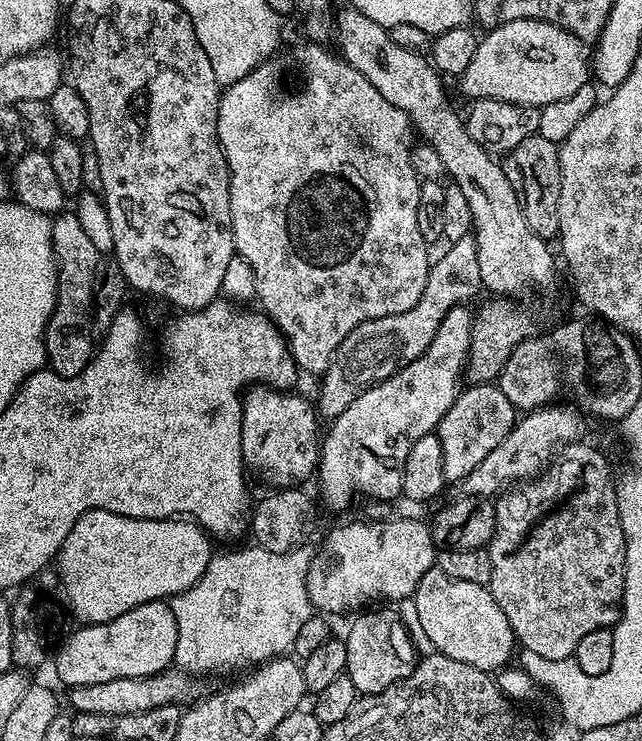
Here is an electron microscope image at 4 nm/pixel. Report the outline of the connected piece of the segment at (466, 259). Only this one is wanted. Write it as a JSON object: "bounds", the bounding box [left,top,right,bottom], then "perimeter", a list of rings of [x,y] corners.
{"bounds":[318,235,482,418],"perimeter":[[[475,235],[458,238],[428,270],[426,286],[420,301],[402,314],[362,322],[342,342],[332,360],[332,366],[323,373],[320,384],[318,412],[321,417],[335,418],[342,414],[354,398],[370,390],[378,382],[393,376],[400,368],[414,362],[430,346],[434,334],[440,329],[444,316],[454,307],[469,303],[471,296],[482,292],[482,274],[478,270],[478,246]]]}

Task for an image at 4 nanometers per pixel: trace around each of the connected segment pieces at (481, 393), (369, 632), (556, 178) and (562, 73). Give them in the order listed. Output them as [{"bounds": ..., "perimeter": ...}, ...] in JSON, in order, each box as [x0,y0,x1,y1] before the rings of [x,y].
[{"bounds":[435,383,518,482],"perimeter":[[[495,383],[472,384],[461,391],[460,397],[446,410],[446,414],[440,419],[440,425],[436,427],[435,433],[442,442],[442,466],[445,481],[462,482],[510,434],[512,427],[516,425],[518,410],[502,394],[502,390]]]},{"bounds":[343,606,418,697],"perimeter":[[[380,606],[375,610],[364,610],[355,617],[356,620],[348,628],[348,636],[343,637],[346,646],[346,675],[354,682],[357,693],[361,697],[376,696],[380,692],[386,691],[390,686],[405,680],[418,663],[416,656],[416,644],[412,641],[412,636],[408,633],[408,628],[404,625],[404,620],[396,612],[391,612],[391,607]]]},{"bounds":[502,135,562,242],"perimeter":[[[540,135],[518,142],[514,151],[507,153],[502,160],[506,178],[520,199],[522,214],[526,214],[526,223],[534,234],[549,242],[560,235],[558,226],[558,197],[562,195],[562,170],[560,169],[560,149],[557,144]]]},{"bounds":[458,20,590,109],"perimeter":[[[515,20],[489,28],[476,41],[474,58],[470,66],[466,66],[464,75],[459,77],[458,84],[468,95],[469,101],[497,100],[510,102],[523,108],[542,109],[546,105],[570,98],[590,80],[590,52],[585,41],[574,34],[562,30],[545,20]]]}]

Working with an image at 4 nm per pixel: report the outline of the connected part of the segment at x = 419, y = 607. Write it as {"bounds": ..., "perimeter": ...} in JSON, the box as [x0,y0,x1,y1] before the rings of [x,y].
{"bounds":[414,568,518,674],"perimeter":[[[431,568],[418,582],[414,603],[425,638],[441,656],[492,674],[503,669],[511,661],[512,651],[517,651],[518,641],[506,614],[502,614],[502,606],[494,602],[492,591],[483,584],[458,582],[458,578],[442,574],[440,568]]]}

